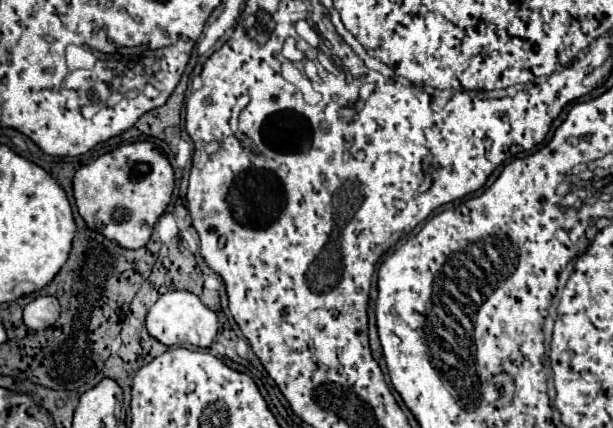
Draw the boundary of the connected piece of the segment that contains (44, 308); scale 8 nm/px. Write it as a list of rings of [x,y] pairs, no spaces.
[[[37,297],[23,309],[23,323],[33,329],[47,329],[59,317],[59,301],[55,297]]]

